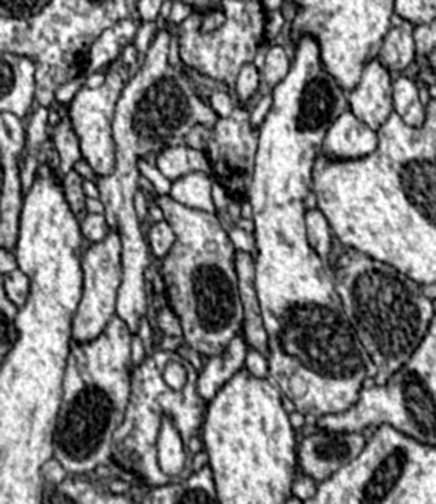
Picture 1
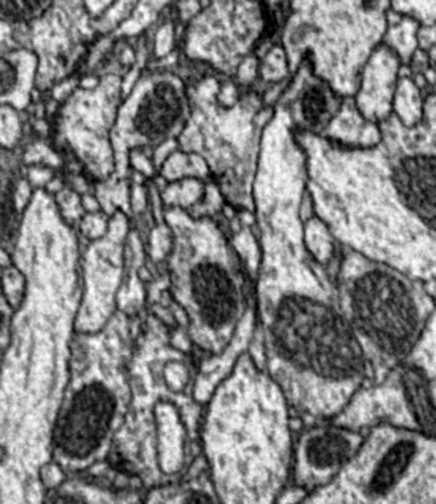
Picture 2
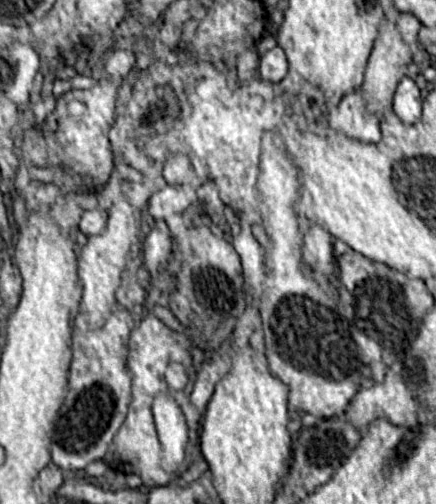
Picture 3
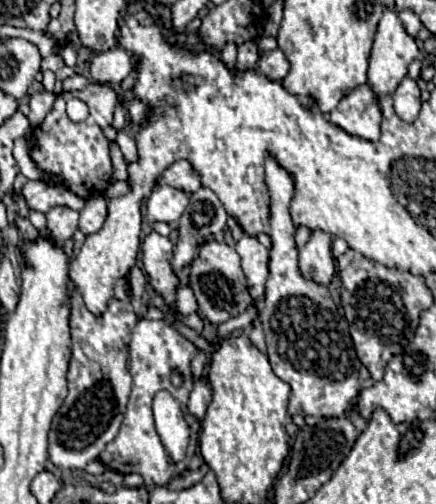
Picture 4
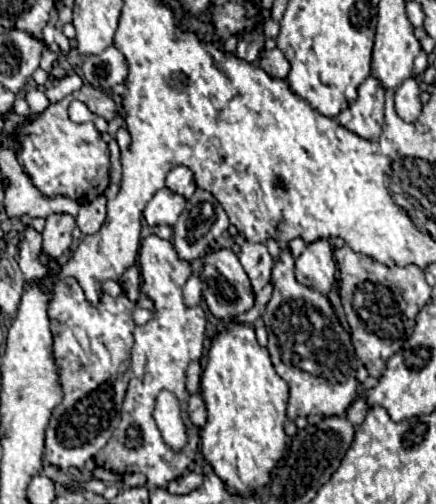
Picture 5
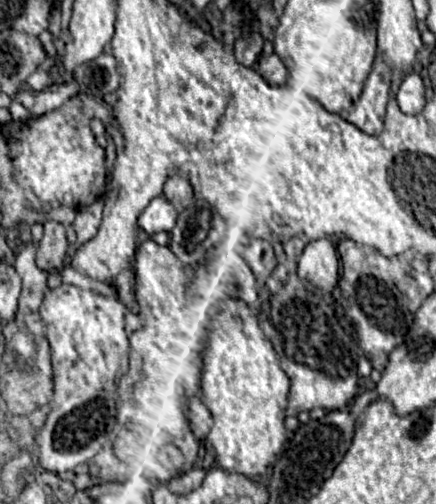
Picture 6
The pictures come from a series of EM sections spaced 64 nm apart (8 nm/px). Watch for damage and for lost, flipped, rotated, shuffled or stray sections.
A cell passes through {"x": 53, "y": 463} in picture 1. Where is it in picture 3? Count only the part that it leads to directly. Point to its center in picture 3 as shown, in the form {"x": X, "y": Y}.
{"x": 49, "y": 480}

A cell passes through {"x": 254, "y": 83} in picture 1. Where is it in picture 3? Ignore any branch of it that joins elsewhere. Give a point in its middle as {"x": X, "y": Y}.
{"x": 247, "y": 65}

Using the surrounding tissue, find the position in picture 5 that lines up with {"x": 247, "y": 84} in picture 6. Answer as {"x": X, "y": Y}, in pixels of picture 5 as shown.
{"x": 250, "y": 78}

